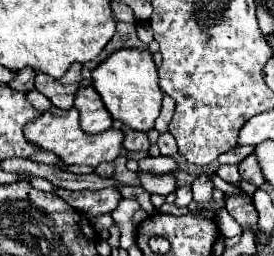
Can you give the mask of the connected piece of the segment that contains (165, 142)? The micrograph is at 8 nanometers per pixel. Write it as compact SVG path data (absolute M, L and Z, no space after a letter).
M165 132L165 134L159 136L157 146L159 146L159 150L161 150L163 156L175 156L177 154L177 142L175 142L175 138L169 132Z

